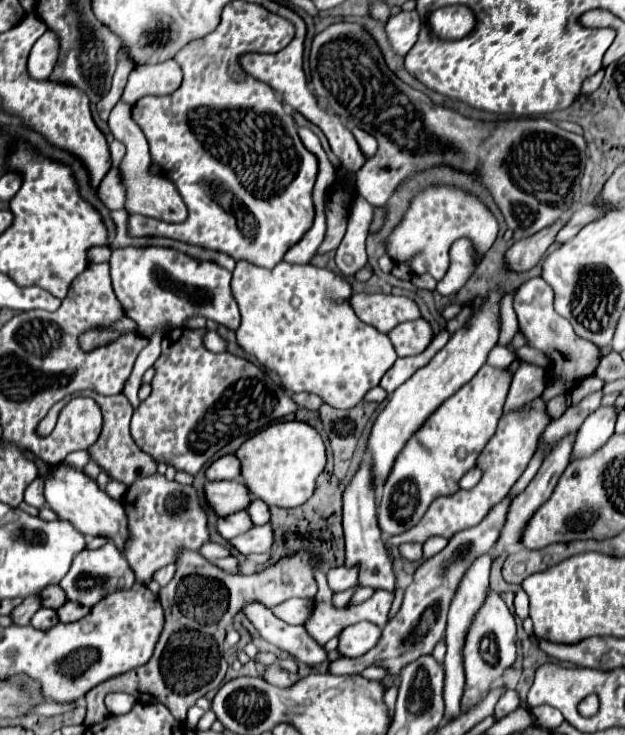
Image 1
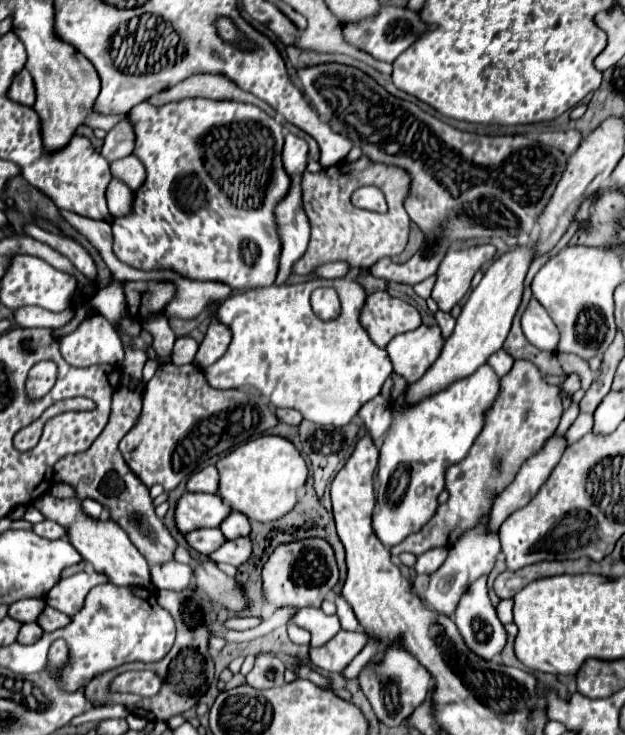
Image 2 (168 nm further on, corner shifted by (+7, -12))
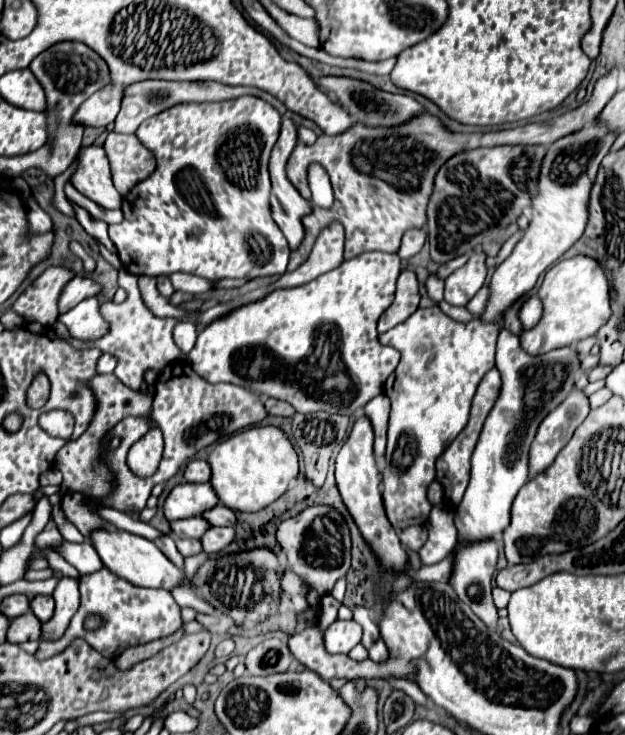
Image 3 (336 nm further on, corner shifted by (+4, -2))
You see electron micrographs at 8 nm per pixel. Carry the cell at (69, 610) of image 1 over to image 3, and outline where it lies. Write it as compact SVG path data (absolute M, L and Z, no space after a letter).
M38 594L38 596L34 596L30 602L32 602L30 610L32 610L32 614L34 614L40 622L46 622L46 620L52 618L52 614L54 614L54 598L52 598L52 596Z

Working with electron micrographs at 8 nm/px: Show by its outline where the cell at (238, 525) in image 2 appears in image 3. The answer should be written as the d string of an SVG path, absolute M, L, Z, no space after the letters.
M214 506L214 508L210 508L210 510L206 510L204 514L202 514L212 526L234 526L236 524L236 516L234 516L234 512L230 510L230 508L226 508L226 506Z

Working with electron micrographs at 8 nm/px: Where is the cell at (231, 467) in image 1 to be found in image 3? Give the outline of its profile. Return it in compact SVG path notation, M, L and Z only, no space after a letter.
M192 460L184 470L186 482L208 482L210 480L210 466L206 460Z

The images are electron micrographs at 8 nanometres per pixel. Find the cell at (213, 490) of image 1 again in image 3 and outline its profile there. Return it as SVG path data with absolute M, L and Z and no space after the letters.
M210 482L183 483L172 488L164 502L164 516L168 522L182 520L190 516L200 516L204 510L210 510L218 504L216 492Z

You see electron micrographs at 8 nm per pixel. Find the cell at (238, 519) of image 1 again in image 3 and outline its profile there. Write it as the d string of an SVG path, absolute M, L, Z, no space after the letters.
M192 516L186 520L172 522L170 528L172 528L172 534L178 538L200 538L210 528L210 524L202 516Z

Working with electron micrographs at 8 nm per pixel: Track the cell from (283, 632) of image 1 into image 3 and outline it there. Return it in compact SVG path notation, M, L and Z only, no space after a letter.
M176 538L176 546L182 556L192 556L192 554L202 552L202 544L198 540L190 540L190 538L184 538L184 540Z

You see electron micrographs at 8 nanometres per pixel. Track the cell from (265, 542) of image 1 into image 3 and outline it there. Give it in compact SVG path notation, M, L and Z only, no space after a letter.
M210 528L202 538L202 548L206 554L220 552L234 540L234 528Z

